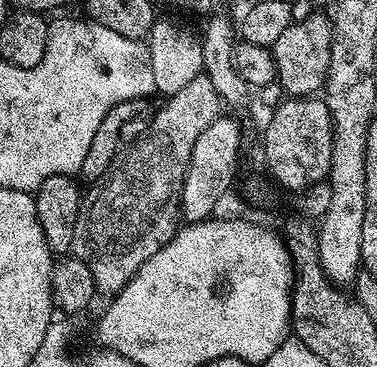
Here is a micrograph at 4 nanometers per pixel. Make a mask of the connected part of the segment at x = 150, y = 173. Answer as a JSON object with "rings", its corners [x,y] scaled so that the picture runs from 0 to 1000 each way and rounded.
{"rings":[[[533,199],[520,215],[504,221],[491,240],[472,245],[459,259],[443,262],[432,272],[438,278],[424,292],[424,305],[406,319],[393,335],[393,349],[342,395],[340,403],[326,403],[324,420],[300,441],[284,480],[263,493],[247,496],[236,520],[220,523],[212,567],[202,583],[202,599],[196,602],[196,635],[191,638],[191,668],[186,676],[188,692],[199,703],[212,706],[239,733],[239,755],[244,757],[244,779],[257,796],[265,793],[279,809],[294,809],[310,804],[324,785],[337,777],[342,766],[355,755],[355,744],[366,744],[366,733],[377,733],[377,722],[387,711],[398,711],[398,700],[408,700],[408,689],[419,689],[419,678],[430,678],[454,657],[456,643],[467,638],[472,627],[472,605],[480,594],[477,580],[477,518],[488,501],[488,474],[499,458],[499,431],[504,417],[515,406],[515,384],[525,384],[525,362],[536,362],[536,351],[546,351],[546,341],[557,341],[586,311],[584,292],[589,294],[589,272],[581,253],[568,243],[568,232],[557,232],[549,204]]]}

